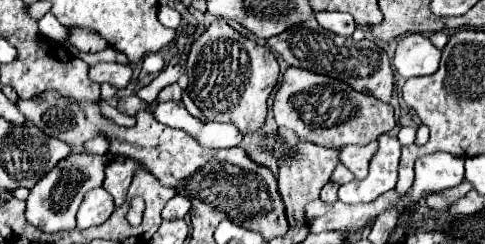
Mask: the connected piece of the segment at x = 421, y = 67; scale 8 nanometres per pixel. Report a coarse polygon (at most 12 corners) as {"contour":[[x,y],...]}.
{"contour":[[426,35],[398,41],[392,65],[404,79],[432,75],[440,49]]}

